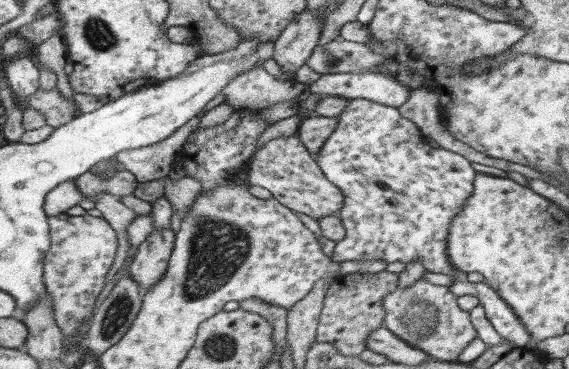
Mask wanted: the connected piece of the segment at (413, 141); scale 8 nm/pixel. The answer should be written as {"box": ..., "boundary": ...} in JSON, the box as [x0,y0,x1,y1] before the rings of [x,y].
{"box":[315,100,529,347],"boundary":[[[350,100],[347,111],[339,116],[339,126],[329,141],[325,142],[322,150],[315,156],[321,170],[333,184],[339,186],[345,193],[345,206],[338,216],[346,226],[347,235],[336,244],[331,255],[333,262],[371,259],[385,259],[389,262],[401,261],[405,264],[419,259],[423,267],[431,272],[443,273],[452,276],[451,293],[470,294],[478,298],[484,310],[484,315],[491,323],[495,332],[505,338],[515,347],[525,347],[529,342],[529,335],[523,323],[517,319],[513,309],[501,300],[495,292],[485,290],[478,283],[467,281],[467,273],[459,272],[451,266],[447,256],[447,236],[451,229],[451,221],[455,213],[462,209],[463,203],[471,195],[472,182],[475,172],[471,170],[469,162],[463,155],[441,147],[432,148],[423,140],[424,134],[417,123],[408,119],[395,107],[387,106],[371,100]]]}

